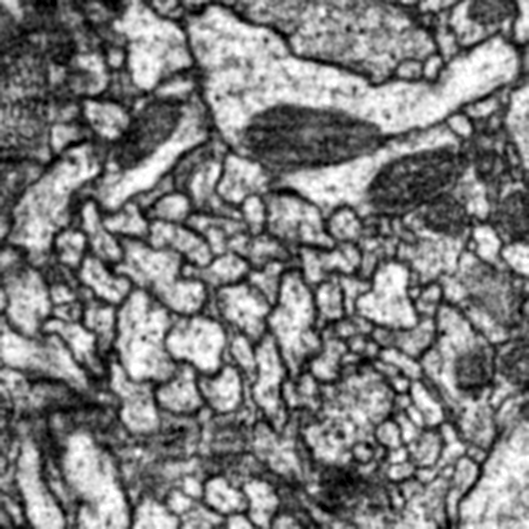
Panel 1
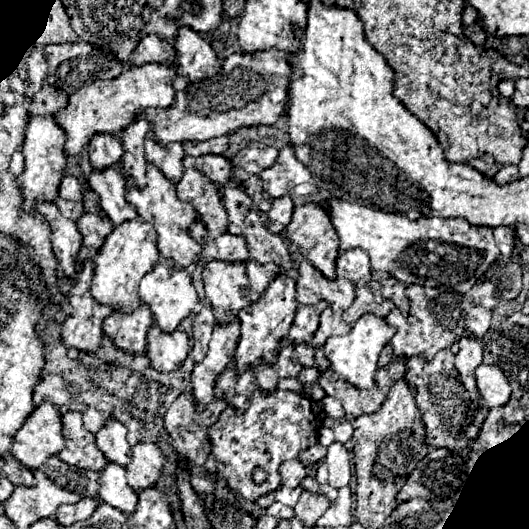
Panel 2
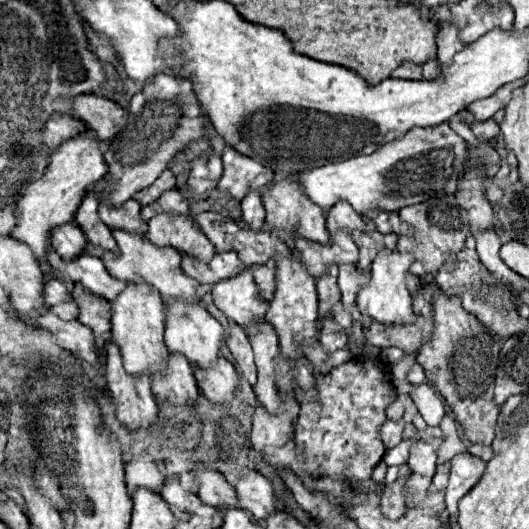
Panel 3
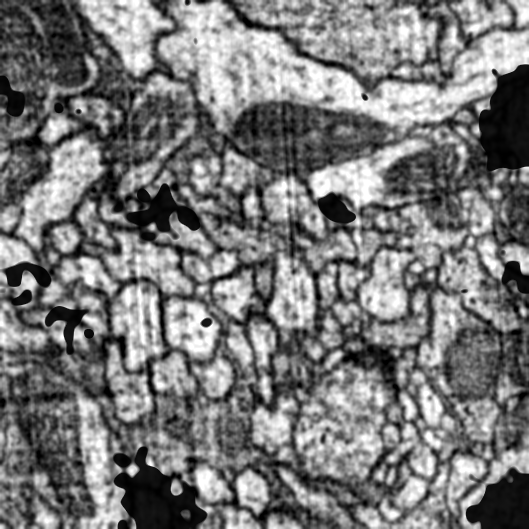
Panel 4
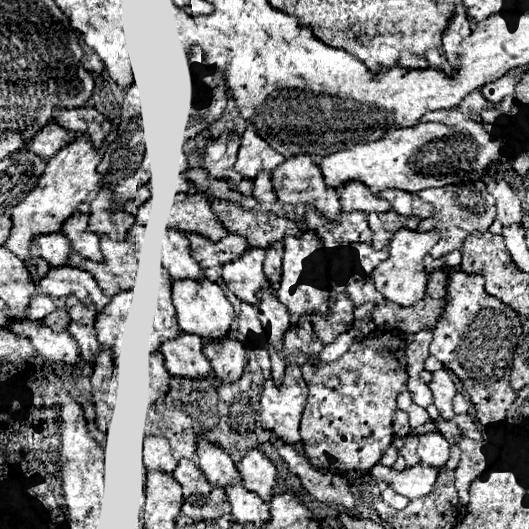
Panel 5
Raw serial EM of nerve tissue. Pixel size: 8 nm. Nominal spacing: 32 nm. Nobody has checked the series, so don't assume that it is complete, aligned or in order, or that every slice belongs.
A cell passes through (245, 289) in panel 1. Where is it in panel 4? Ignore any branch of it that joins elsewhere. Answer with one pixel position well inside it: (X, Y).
(235, 295)

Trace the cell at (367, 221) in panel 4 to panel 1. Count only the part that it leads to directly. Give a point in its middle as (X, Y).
(345, 226)

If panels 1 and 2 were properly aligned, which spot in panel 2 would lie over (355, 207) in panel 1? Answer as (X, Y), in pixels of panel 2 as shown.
(372, 258)

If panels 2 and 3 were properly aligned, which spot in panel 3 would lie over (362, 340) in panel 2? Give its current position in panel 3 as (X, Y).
(387, 283)

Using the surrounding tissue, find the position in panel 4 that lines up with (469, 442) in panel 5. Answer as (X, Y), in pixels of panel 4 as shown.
(459, 456)

